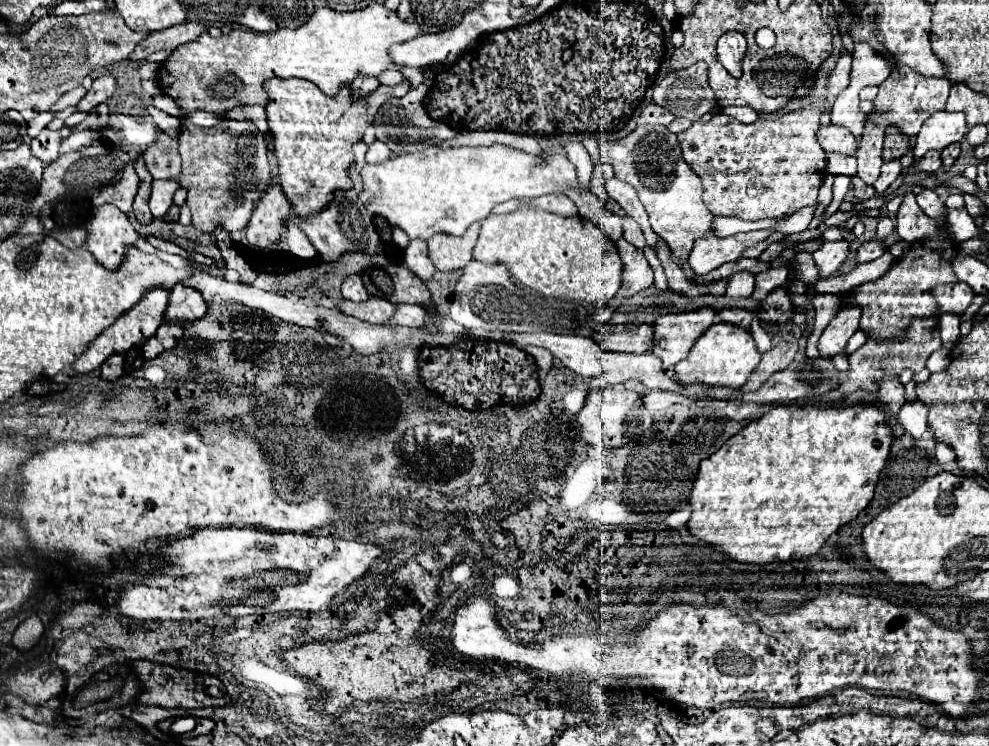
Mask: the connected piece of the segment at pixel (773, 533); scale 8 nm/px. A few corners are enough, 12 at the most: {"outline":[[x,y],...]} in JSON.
{"outline":[[774,405],[700,463],[688,531],[818,553],[870,503],[876,405]]}

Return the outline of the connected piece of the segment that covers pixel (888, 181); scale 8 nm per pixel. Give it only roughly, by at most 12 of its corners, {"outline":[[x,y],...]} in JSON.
{"outline":[[900,161],[882,165],[882,175],[874,183],[876,193],[884,191],[898,179]]}

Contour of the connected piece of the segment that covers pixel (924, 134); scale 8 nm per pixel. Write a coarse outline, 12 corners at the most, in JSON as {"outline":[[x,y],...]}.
{"outline":[[934,113],[916,135],[914,161],[962,141],[964,113]]}

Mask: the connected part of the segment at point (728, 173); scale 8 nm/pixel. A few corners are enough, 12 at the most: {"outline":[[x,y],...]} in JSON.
{"outline":[[820,111],[678,133],[712,215],[790,217],[826,175]]}

